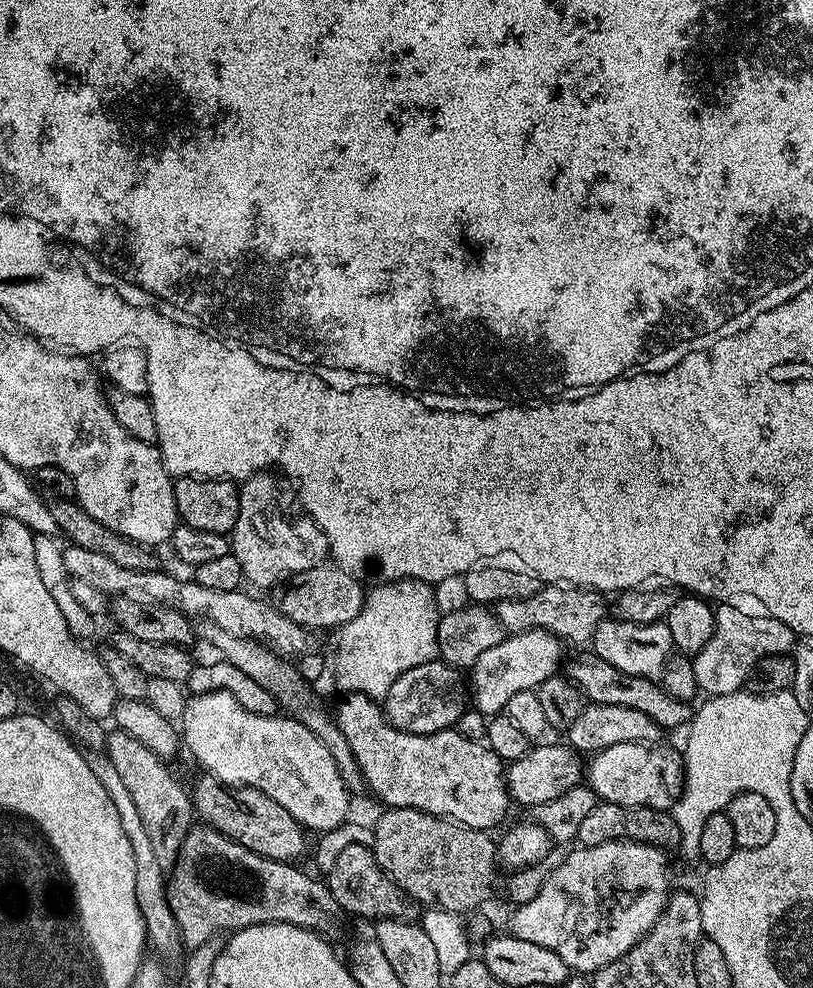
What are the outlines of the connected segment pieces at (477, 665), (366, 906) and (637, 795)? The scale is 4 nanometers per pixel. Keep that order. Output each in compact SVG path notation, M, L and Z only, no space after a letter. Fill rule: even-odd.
M537 628L505 635L504 640L498 642L498 646L490 646L490 650L486 650L486 654L481 654L478 662L474 662L470 670L471 703L489 718L503 713L514 694L531 692L539 688L542 682L546 682L546 678L557 675L560 648L562 641L558 637Z
M352 845L339 849L335 853L332 865L328 868L326 883L334 902L345 913L353 912L353 917L363 918L373 922L381 920L411 920L415 921L418 905L411 896L404 895L398 885L392 881L378 866L372 849L366 845Z
M619 744L618 746L610 746L602 751L595 753L591 757L592 765L586 768L586 784L596 793L597 797L605 804L621 804L627 808L658 808L661 810L671 810L675 806L676 800L684 791L684 762L679 751L676 752L672 748L656 748L660 746L649 746L648 744Z

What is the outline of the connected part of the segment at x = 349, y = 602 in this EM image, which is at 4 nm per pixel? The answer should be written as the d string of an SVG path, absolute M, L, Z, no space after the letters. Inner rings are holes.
M335 562L319 564L302 574L291 577L283 588L284 593L281 594L280 600L278 599L280 612L286 614L290 622L298 622L309 630L343 628L346 622L358 618L366 595L365 585Z

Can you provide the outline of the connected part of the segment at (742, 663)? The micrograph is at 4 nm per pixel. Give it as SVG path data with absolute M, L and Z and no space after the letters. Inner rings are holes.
M724 602L715 609L716 625L714 634L710 634L710 642L698 650L696 656L691 657L694 666L694 678L697 689L708 696L725 696L741 691L747 685L748 676L754 670L754 666L762 658L767 656L787 656L794 648L794 634L790 626L778 622L769 616L746 614L743 609L732 602Z

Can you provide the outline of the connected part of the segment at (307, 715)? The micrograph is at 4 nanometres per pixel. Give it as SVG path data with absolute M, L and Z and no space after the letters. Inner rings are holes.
M205 623L203 627L205 638L220 651L217 653L223 659L230 661L234 666L238 666L238 670L250 674L250 678L254 678L254 682L266 686L266 690L270 690L270 694L274 694L277 705L289 717L300 720L325 744L327 750L333 755L334 762L337 763L337 768L347 784L349 793L356 794L356 792L365 791L364 775L361 774L360 767L356 765L356 759L342 734L342 730L336 725L330 712L316 705L316 696L308 689L311 688L309 681L300 675L299 667L291 659L273 652L272 649L258 640L251 640L245 636L235 636L226 630L222 630L216 624Z

